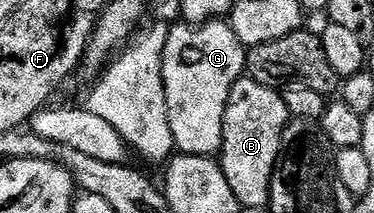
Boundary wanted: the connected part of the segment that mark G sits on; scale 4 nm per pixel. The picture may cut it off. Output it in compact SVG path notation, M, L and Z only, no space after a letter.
M212 20L198 24L178 24L167 30L163 49L163 87L169 116L169 128L173 132L175 149L180 154L196 154L202 158L218 155L223 149L223 117L229 100L229 92L238 78L244 77L248 47L237 40L230 21Z

